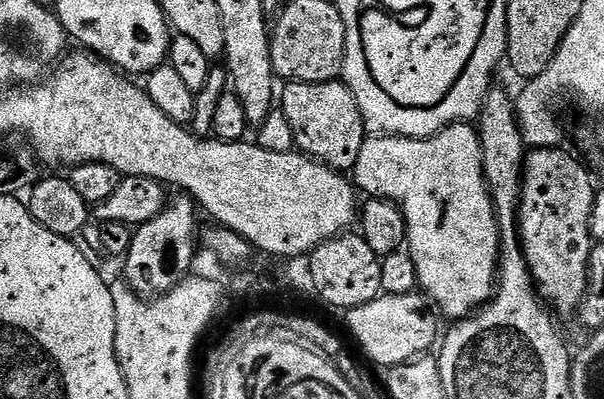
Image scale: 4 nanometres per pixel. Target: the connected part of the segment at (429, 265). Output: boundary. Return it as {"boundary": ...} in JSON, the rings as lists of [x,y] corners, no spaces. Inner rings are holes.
{"boundary":[[[461,121],[443,127],[436,135],[425,139],[407,139],[401,135],[378,135],[365,138],[362,153],[358,153],[354,183],[365,196],[374,199],[389,199],[399,207],[402,217],[406,221],[406,250],[414,261],[414,269],[418,269],[418,287],[434,304],[435,310],[448,321],[459,321],[480,310],[495,294],[498,282],[500,258],[500,227],[497,225],[496,211],[493,208],[492,195],[488,191],[488,184],[484,179],[484,166],[482,165],[482,149],[480,148],[480,132],[471,122]]]}

